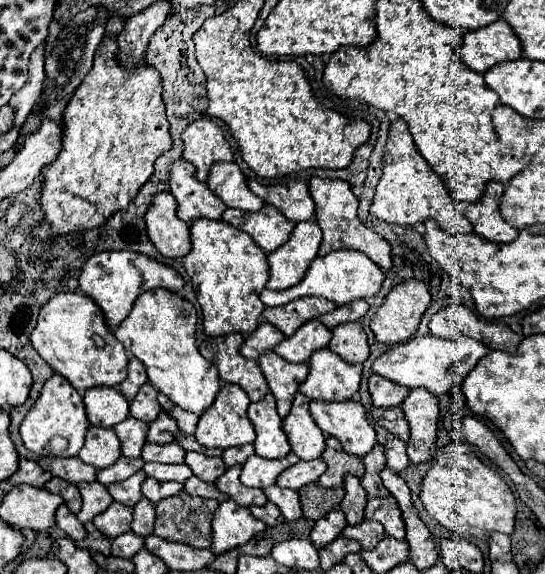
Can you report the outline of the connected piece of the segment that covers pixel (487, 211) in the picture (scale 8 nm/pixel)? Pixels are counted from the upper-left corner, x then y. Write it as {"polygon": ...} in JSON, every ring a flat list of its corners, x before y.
{"polygon":[[490,182,480,202,466,204,462,202,462,210,466,218,472,222,474,232,490,242,506,244,518,236,518,230,510,226,500,214,500,198,504,194,504,186,500,182]]}

